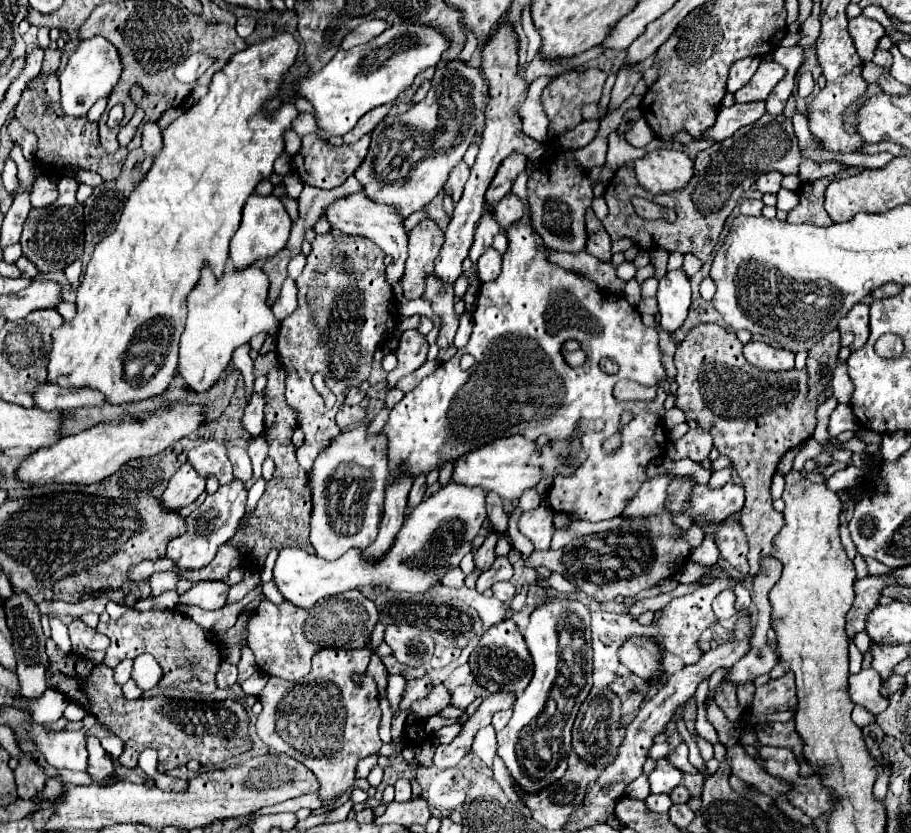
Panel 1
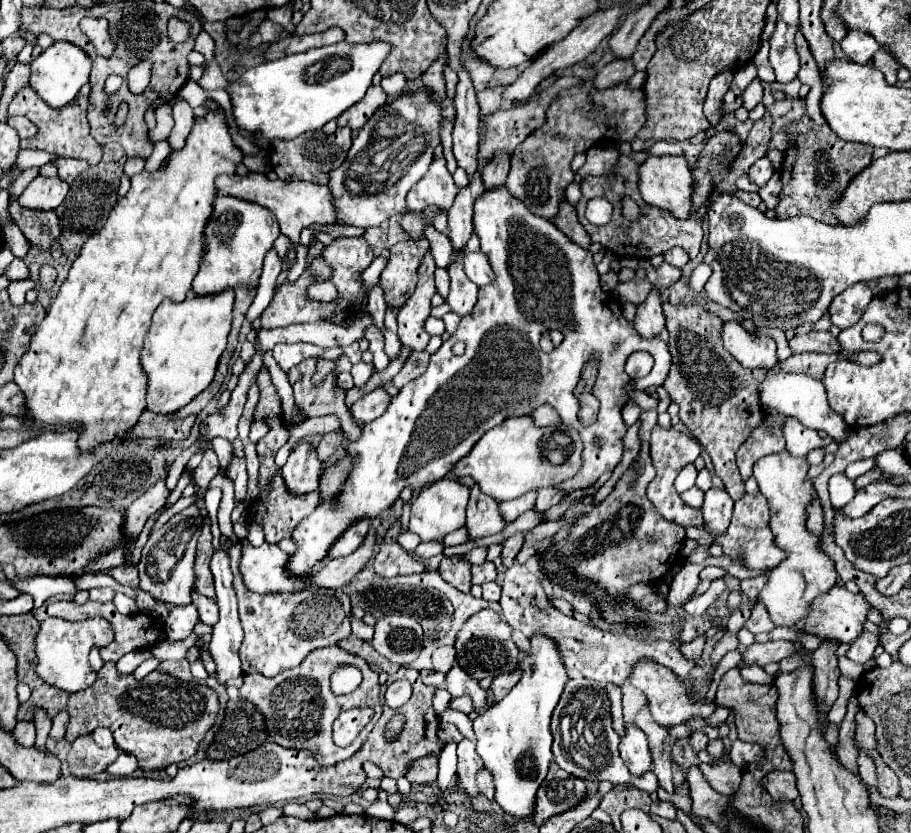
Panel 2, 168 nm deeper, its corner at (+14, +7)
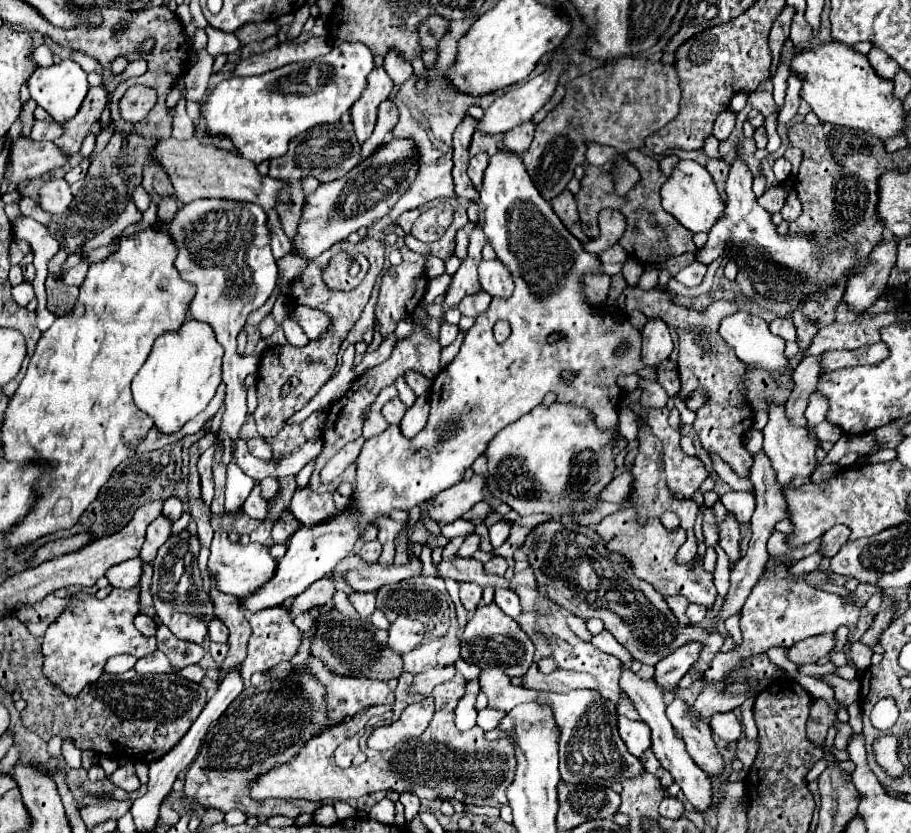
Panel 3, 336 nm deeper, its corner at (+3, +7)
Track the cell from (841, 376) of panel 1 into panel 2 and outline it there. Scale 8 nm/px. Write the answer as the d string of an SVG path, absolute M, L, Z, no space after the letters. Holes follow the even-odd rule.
M810 331L806 335L794 335L788 341L792 353L816 352L816 353L838 353L840 343L838 339L828 331Z

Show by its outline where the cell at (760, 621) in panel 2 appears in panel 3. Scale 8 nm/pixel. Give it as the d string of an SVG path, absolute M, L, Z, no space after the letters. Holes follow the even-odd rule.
M769 561L765 567L767 579L757 583L751 591L751 595L747 597L743 609L741 609L741 633L743 633L743 643L739 649L733 649L729 653L719 653L709 669L705 671L703 679L707 681L705 691L697 697L697 701L693 703L693 713L701 715L705 721L711 719L711 715L715 713L723 713L723 711L733 711L735 707L739 707L745 697L725 697L723 689L729 683L727 675L729 671L745 657L757 655L757 653L765 653L769 647L791 647L793 643L813 637L813 635L823 635L823 633L835 633L841 625L845 627L853 627L859 621L859 613L861 607L857 607L853 601L847 601L839 595L821 591L821 589L813 589L809 585L805 585L801 581L801 577L787 577L787 567Z

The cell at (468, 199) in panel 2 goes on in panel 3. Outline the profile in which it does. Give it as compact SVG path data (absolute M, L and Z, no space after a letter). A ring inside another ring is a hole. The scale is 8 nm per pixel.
M481 221L473 225L473 231L469 235L469 247L467 247L467 257L461 261L457 273L453 275L453 283L449 291L445 293L445 303L443 309L449 309L457 305L463 297L473 295L481 289L479 279L477 279L477 265L481 263L481 249L487 243L485 233L481 229Z

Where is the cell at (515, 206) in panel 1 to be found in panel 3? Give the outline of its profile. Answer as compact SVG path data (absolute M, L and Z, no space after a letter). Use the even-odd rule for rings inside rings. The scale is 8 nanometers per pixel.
M531 121L513 127L511 131L505 133L505 139L501 143L503 151L509 151L513 155L521 155L529 149L531 141L533 141L533 133L535 133L535 125Z

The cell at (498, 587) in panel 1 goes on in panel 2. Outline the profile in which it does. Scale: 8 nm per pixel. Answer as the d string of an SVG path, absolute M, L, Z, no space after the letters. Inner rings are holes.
M484 583L482 585L482 599L484 601L500 601L500 585L498 583Z

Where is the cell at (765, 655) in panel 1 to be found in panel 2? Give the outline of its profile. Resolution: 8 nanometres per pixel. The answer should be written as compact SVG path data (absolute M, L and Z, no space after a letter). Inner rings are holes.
M768 641L768 643L754 643L746 649L746 663L748 665L768 665L768 663L780 663L782 659L790 657L796 651L796 647L790 641Z

